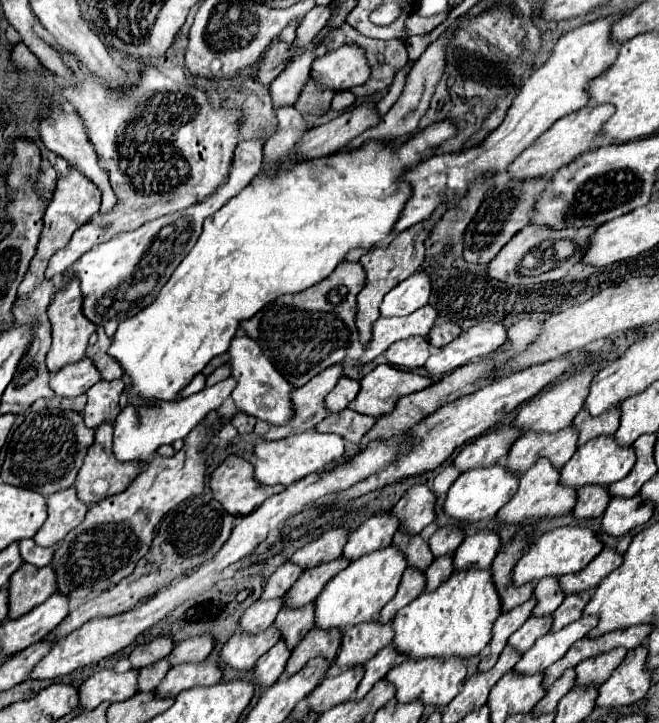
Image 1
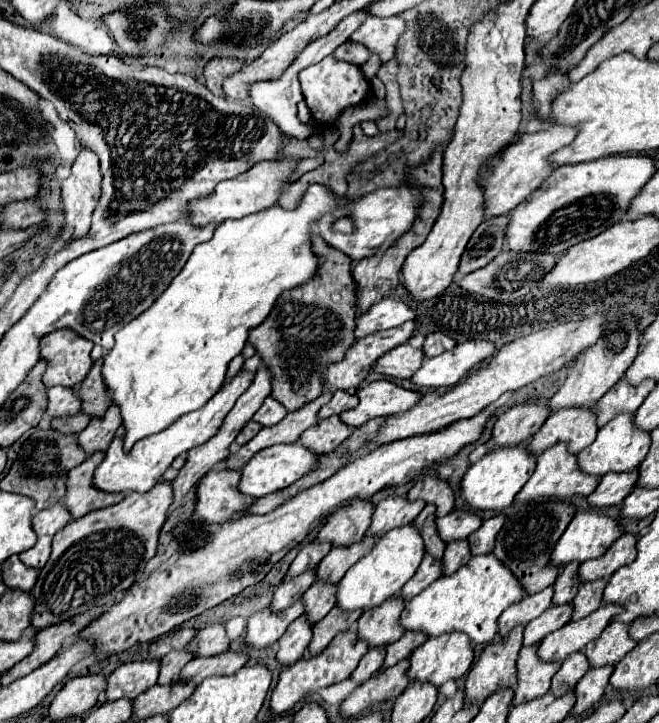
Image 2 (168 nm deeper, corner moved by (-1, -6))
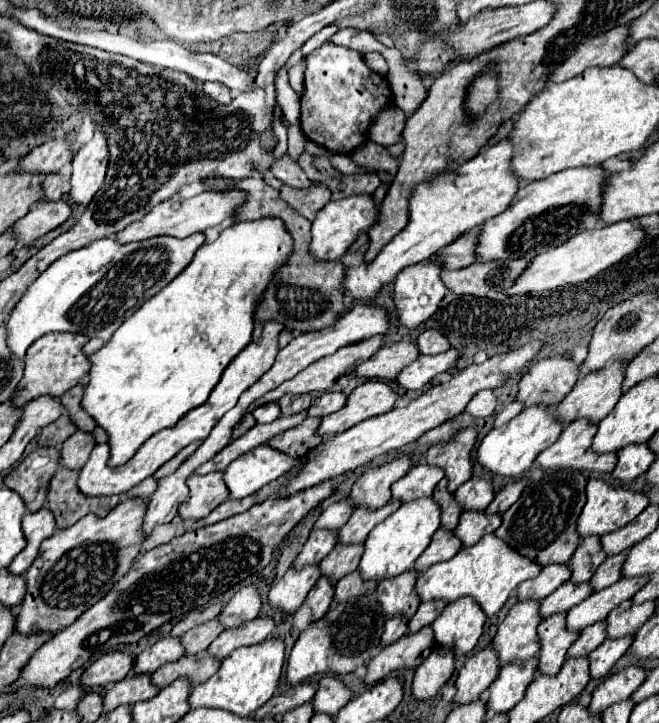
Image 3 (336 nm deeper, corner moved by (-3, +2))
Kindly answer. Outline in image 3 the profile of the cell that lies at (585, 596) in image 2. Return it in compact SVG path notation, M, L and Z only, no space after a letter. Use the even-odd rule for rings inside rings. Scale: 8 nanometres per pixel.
M627 551L617 553L617 555L609 555L609 557L599 565L599 569L595 571L595 575L591 577L591 581L589 581L591 587L593 587L595 591L599 591L599 589L605 589L605 587L613 585L615 581L619 581L619 579L621 579L621 567L623 567L625 559L627 559Z

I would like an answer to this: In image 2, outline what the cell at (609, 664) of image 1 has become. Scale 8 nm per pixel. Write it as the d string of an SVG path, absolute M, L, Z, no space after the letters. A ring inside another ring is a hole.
M611 623L605 627L605 631L601 633L599 639L595 639L593 643L587 645L585 655L593 669L619 663L619 659L623 659L631 651L631 647L637 645L629 637L627 629L629 629L629 625L625 625L625 623Z

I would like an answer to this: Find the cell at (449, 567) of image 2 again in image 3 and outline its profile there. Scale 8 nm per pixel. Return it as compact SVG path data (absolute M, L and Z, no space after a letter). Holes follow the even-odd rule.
M463 511L455 535L463 545L475 545L485 533L493 533L501 525L501 515L485 515L483 511Z

